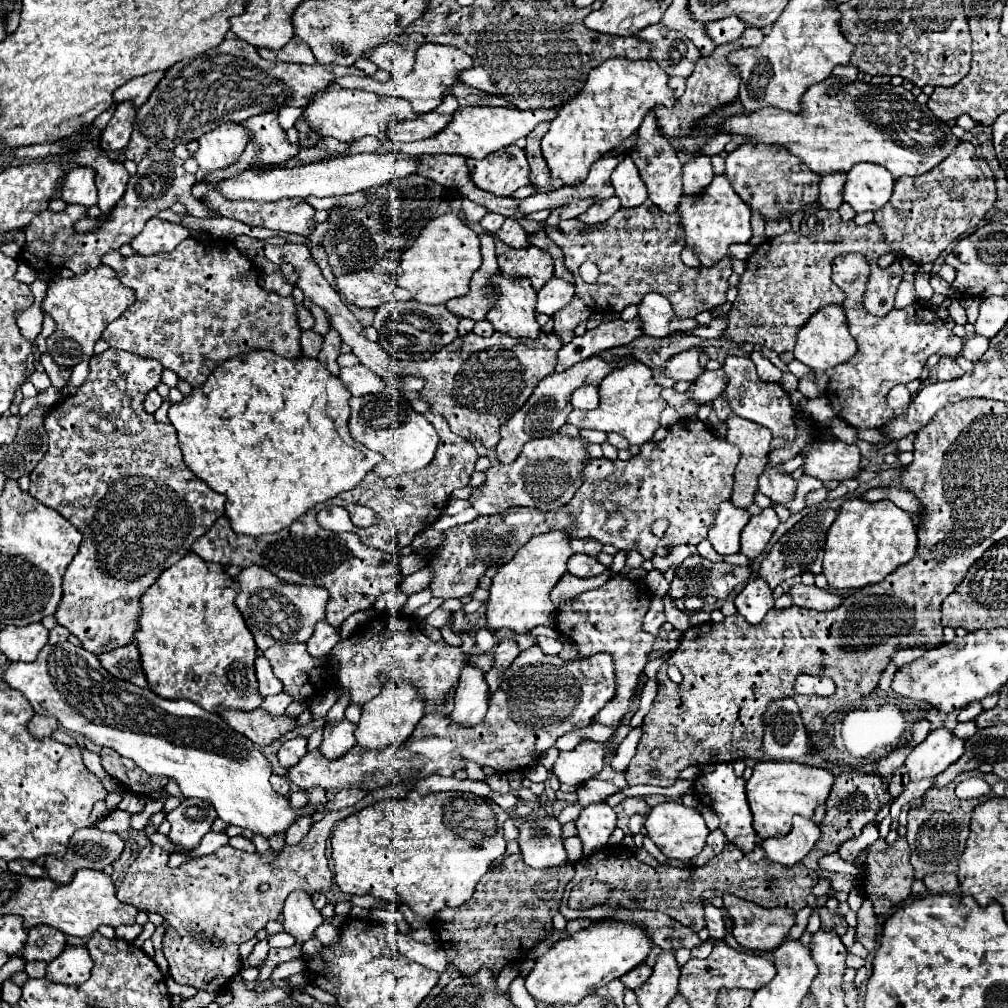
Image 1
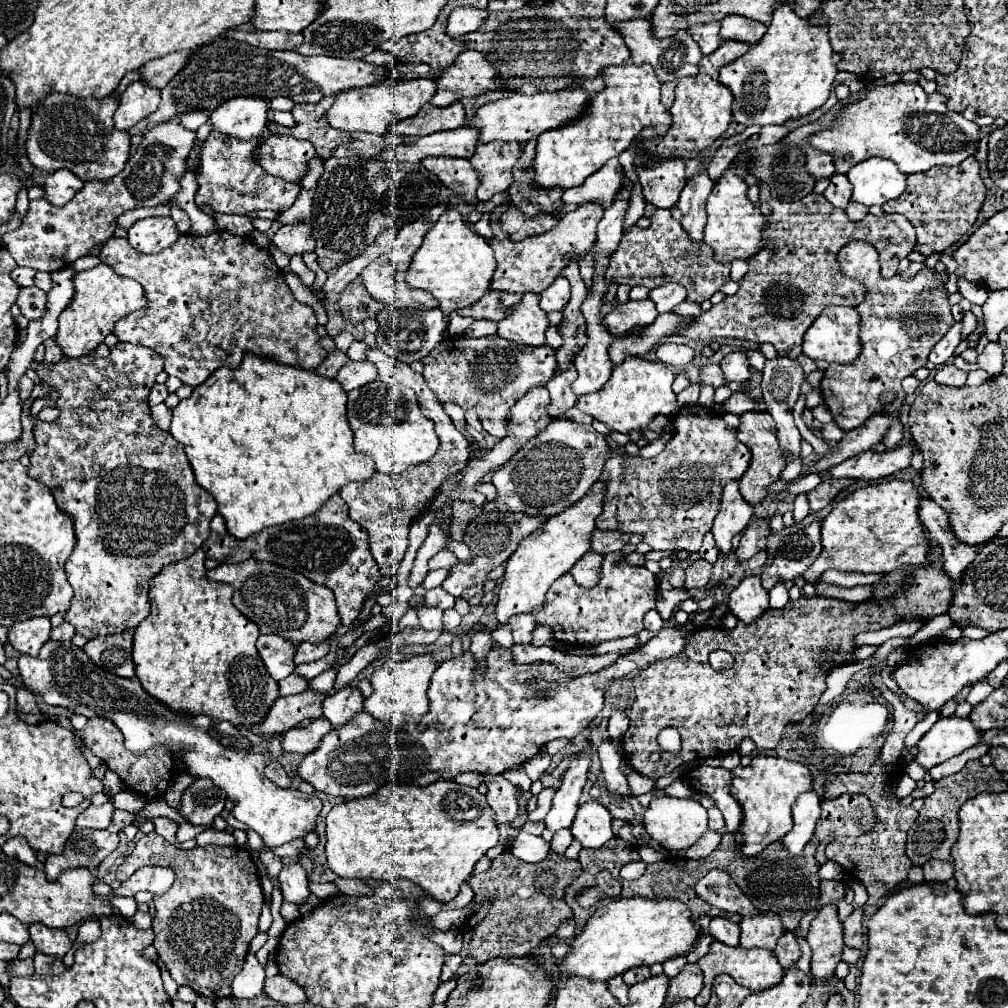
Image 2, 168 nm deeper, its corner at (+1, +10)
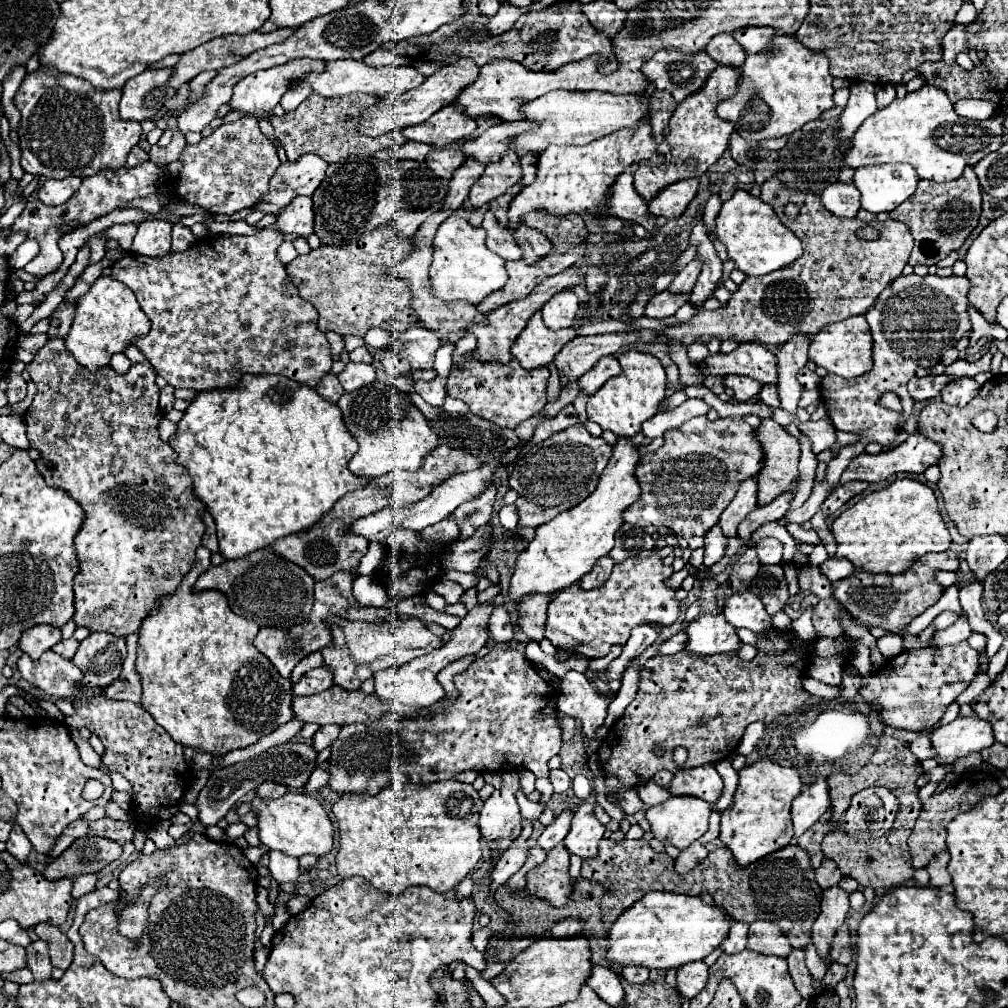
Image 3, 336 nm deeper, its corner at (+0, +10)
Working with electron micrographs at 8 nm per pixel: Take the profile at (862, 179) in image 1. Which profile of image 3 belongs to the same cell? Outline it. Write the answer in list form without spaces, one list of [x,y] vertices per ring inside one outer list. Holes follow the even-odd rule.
[[[875,164],[855,170],[853,184],[861,192],[861,208],[891,212],[905,202],[917,186],[917,174],[907,164]]]

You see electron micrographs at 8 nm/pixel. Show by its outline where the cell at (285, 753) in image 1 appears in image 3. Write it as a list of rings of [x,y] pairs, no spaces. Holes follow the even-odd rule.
[[[337,724],[321,726],[321,728],[315,732],[315,736],[313,736],[313,744],[311,744],[311,746],[313,746],[317,752],[329,748],[329,746],[335,742],[339,730],[341,730],[341,726],[337,726]]]

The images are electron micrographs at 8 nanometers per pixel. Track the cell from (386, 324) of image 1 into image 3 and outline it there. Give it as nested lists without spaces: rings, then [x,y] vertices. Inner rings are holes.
[[[409,326],[403,334],[389,342],[389,350],[395,350],[401,358],[405,358],[413,370],[433,368],[435,350],[441,346],[437,332],[423,326]]]

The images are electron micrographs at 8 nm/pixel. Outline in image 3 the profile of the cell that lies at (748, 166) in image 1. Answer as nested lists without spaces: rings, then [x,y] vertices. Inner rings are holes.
[[[855,82],[849,94],[849,102],[843,108],[843,112],[839,114],[839,124],[837,124],[837,136],[841,138],[839,142],[847,142],[845,138],[851,138],[855,134],[855,130],[861,126],[861,122],[877,110],[875,104],[875,86],[867,84],[867,82]]]

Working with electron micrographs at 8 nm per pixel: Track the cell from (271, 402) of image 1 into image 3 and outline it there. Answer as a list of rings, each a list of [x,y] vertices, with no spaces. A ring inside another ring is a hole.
[[[259,374],[259,376],[243,376],[239,380],[239,384],[235,388],[225,388],[225,390],[203,390],[199,392],[193,402],[189,404],[189,408],[185,410],[183,418],[177,422],[177,432],[171,436],[169,440],[169,446],[179,454],[177,462],[181,462],[191,478],[193,478],[193,490],[197,494],[199,500],[205,502],[209,514],[215,518],[217,522],[217,538],[219,538],[219,548],[221,548],[221,554],[227,558],[227,560],[233,560],[233,558],[243,558],[247,556],[249,552],[255,552],[255,550],[261,550],[269,544],[273,544],[277,538],[283,538],[283,536],[289,536],[293,532],[299,532],[303,528],[309,528],[313,526],[327,510],[331,510],[331,506],[347,492],[353,492],[353,490],[359,490],[363,486],[369,484],[369,478],[363,478],[363,476],[355,476],[351,470],[349,470],[349,460],[353,458],[355,450],[357,450],[357,442],[353,438],[353,434],[345,428],[345,422],[343,422],[343,414],[341,414],[341,408],[329,400],[325,400],[323,396],[317,394],[315,388],[307,386],[307,384],[299,384],[299,382],[293,382],[285,376],[269,376],[269,374]]]

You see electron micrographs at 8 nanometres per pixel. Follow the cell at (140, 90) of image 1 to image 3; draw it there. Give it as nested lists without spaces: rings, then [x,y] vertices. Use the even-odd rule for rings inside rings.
[[[279,28],[279,30],[271,32],[271,34],[249,32],[249,34],[239,34],[239,36],[237,36],[237,34],[233,34],[233,36],[229,34],[229,36],[213,38],[211,42],[205,42],[205,44],[193,48],[191,52],[183,52],[183,54],[179,56],[179,62],[173,66],[173,74],[171,74],[171,78],[169,78],[169,86],[171,86],[171,88],[179,88],[181,84],[191,82],[191,80],[193,80],[199,72],[203,72],[203,70],[221,70],[221,68],[227,68],[227,66],[243,60],[245,56],[253,54],[253,52],[259,50],[259,48],[267,48],[267,46],[271,46],[271,44],[285,42],[285,40],[291,38],[293,34],[295,34],[293,28]]]

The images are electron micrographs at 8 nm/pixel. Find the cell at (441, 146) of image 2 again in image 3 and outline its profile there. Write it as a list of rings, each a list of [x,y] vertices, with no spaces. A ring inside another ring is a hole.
[[[525,120],[499,122],[487,128],[481,136],[473,140],[465,140],[461,146],[461,152],[465,156],[471,156],[475,162],[483,162],[483,164],[495,162],[495,158],[499,158],[499,154],[503,154],[503,150],[509,148],[507,138],[513,138],[515,134],[521,134],[527,130],[531,130],[531,124]]]

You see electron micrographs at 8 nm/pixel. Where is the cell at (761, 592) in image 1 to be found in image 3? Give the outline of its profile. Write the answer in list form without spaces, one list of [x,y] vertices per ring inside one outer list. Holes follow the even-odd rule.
[[[751,590],[727,598],[723,606],[723,616],[735,628],[749,628],[753,632],[771,628],[771,616],[767,614],[761,598],[755,596]]]

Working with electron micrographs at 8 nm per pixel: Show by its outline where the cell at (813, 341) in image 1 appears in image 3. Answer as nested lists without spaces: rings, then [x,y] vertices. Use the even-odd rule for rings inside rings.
[[[853,316],[843,322],[833,322],[823,326],[809,346],[809,360],[813,360],[817,366],[823,366],[827,372],[843,376],[843,378],[855,378],[859,374],[865,374],[871,370],[871,334],[869,324],[865,316]]]

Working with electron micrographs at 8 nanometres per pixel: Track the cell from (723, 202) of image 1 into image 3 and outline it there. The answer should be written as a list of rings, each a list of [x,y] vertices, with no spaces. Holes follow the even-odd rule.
[[[735,190],[733,196],[723,202],[721,212],[715,218],[713,234],[727,248],[727,254],[735,262],[735,268],[747,276],[769,274],[795,262],[799,254],[803,254],[799,238],[781,224],[775,210],[745,190]]]

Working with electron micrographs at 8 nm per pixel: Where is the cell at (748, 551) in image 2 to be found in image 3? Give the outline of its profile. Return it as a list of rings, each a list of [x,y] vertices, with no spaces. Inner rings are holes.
[[[747,546],[747,550],[737,556],[735,564],[733,564],[733,570],[731,570],[731,576],[729,576],[729,586],[735,590],[735,592],[743,592],[749,588],[751,584],[751,578],[757,574],[759,570],[759,560],[757,560],[757,554],[755,554],[755,546]]]

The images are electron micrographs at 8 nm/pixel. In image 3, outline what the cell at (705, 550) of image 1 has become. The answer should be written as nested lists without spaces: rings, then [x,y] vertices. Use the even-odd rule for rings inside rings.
[[[713,526],[705,534],[705,566],[713,566],[715,562],[719,562],[725,554],[725,548],[727,548],[727,538],[723,536],[719,526]]]

